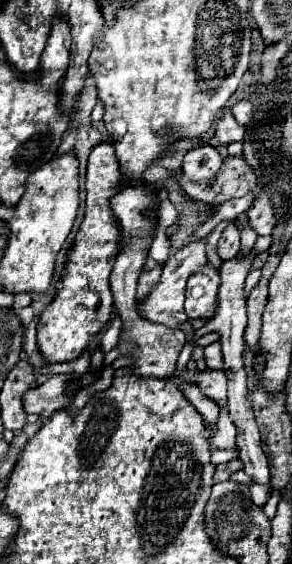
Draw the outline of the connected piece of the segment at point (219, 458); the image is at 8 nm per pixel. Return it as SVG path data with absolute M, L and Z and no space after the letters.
M232 448L232 450L214 450L212 452L212 462L214 464L224 464L224 462L230 462L232 458L238 458L238 448Z

